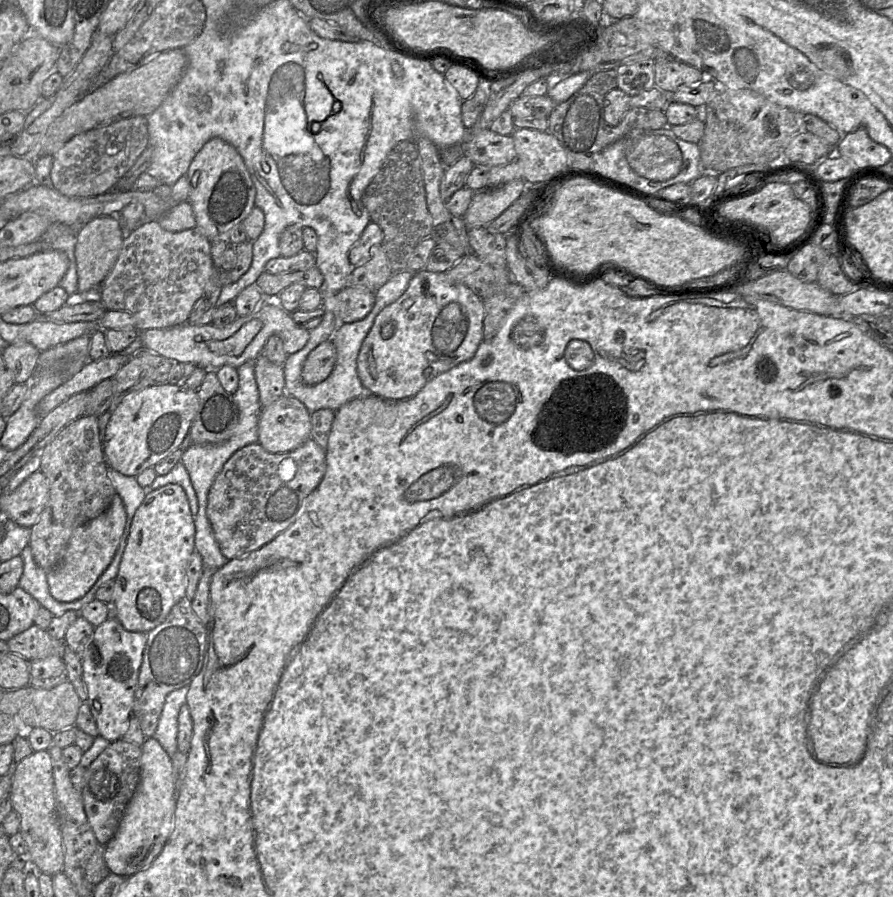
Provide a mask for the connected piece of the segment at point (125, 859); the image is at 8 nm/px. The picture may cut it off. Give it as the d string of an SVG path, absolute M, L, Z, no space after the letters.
M146 738L142 745L139 785L125 809L114 837L105 845L104 858L110 872L130 877L152 864L174 829L176 804L177 780L171 756L155 738Z

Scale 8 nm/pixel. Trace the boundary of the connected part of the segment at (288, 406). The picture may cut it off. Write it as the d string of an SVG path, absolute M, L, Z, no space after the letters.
M284 394L263 407L258 443L270 453L293 451L311 438L311 413L295 397Z

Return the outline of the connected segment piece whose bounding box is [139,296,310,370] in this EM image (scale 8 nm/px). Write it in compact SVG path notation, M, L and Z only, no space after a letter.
M264 296L252 314L238 316L233 323L223 328L184 323L170 328L139 331L139 335L144 349L182 364L193 363L206 370L217 370L225 365L238 368L247 361L255 361L273 335L282 339L287 355L303 349L310 338L309 331L298 326L292 315L280 306L278 296Z

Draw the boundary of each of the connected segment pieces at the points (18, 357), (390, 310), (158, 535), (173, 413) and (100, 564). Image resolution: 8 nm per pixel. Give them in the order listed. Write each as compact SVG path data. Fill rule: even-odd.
M8 344L1 356L16 384L30 380L37 367L40 351L30 344Z
M420 270L413 274L405 292L375 318L357 357L357 372L367 393L388 400L416 395L428 382L460 363L470 360L483 341L483 301L468 287L451 283L445 272Z
M178 484L146 492L137 509L115 581L112 615L131 632L148 633L186 596L187 566L195 548L195 518Z
M158 384L127 395L112 411L103 437L103 453L109 468L137 477L179 448L198 410L197 391L183 385Z
M118 494L105 512L77 527L56 567L47 573L51 596L59 602L73 602L82 598L111 563L126 525L126 509Z

